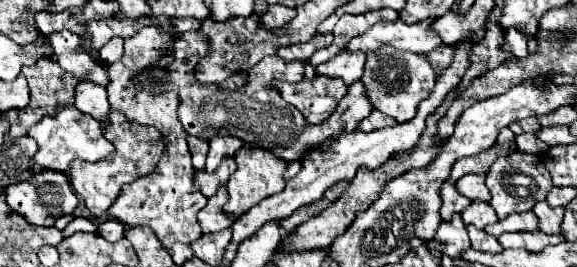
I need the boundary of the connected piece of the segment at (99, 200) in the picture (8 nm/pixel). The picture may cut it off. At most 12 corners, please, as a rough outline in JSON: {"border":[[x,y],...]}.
{"border":[[110,110],[116,146],[96,164],[74,160],[70,182],[94,216],[124,184],[156,170],[160,132]]}

